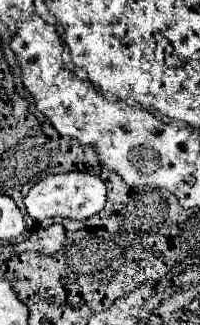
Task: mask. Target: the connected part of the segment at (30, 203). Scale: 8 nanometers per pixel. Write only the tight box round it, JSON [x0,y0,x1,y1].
[24,173,106,223]

